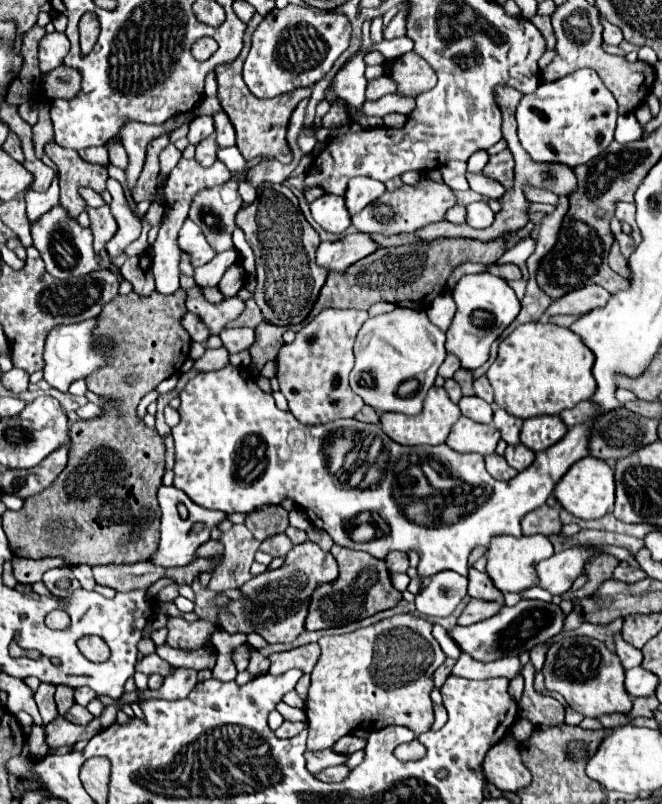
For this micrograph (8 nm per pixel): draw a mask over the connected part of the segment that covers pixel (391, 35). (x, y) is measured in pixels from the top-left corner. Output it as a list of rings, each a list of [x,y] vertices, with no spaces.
[[[404,5],[404,9],[390,21],[390,25],[384,27],[384,31],[382,31],[384,39],[396,39],[396,37],[404,37],[406,35],[406,29],[404,29],[404,25],[406,25],[406,13],[408,13],[408,7]]]

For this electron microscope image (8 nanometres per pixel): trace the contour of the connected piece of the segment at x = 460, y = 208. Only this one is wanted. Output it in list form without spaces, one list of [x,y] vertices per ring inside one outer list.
[[[456,204],[446,213],[446,220],[454,224],[463,224],[466,219],[466,208],[464,205]]]

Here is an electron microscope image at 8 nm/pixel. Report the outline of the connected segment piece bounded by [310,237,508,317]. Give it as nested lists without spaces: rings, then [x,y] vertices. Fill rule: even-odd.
[[[502,237],[500,241],[472,241],[472,239],[436,239],[430,243],[412,243],[412,245],[402,245],[402,247],[388,247],[388,249],[378,249],[376,253],[356,261],[354,265],[350,265],[346,271],[330,271],[328,279],[320,291],[320,297],[312,309],[312,317],[316,317],[322,309],[368,309],[370,305],[378,303],[378,301],[388,301],[394,303],[398,307],[410,307],[416,311],[426,311],[432,303],[432,299],[436,299],[438,295],[444,293],[446,281],[450,277],[450,273],[466,261],[474,261],[474,263],[496,263],[498,257],[504,255],[504,241],[508,237]]]

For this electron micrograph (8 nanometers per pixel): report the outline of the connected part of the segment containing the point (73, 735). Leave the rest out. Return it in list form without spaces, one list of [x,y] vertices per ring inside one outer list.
[[[116,705],[106,707],[106,713],[102,717],[96,717],[92,721],[92,725],[86,725],[86,727],[74,725],[70,721],[66,721],[64,717],[56,717],[54,721],[50,721],[44,727],[46,743],[50,747],[62,747],[62,745],[74,745],[74,743],[78,743],[82,739],[92,739],[96,733],[100,733],[104,729],[100,725],[110,725],[112,717],[116,717]]]

